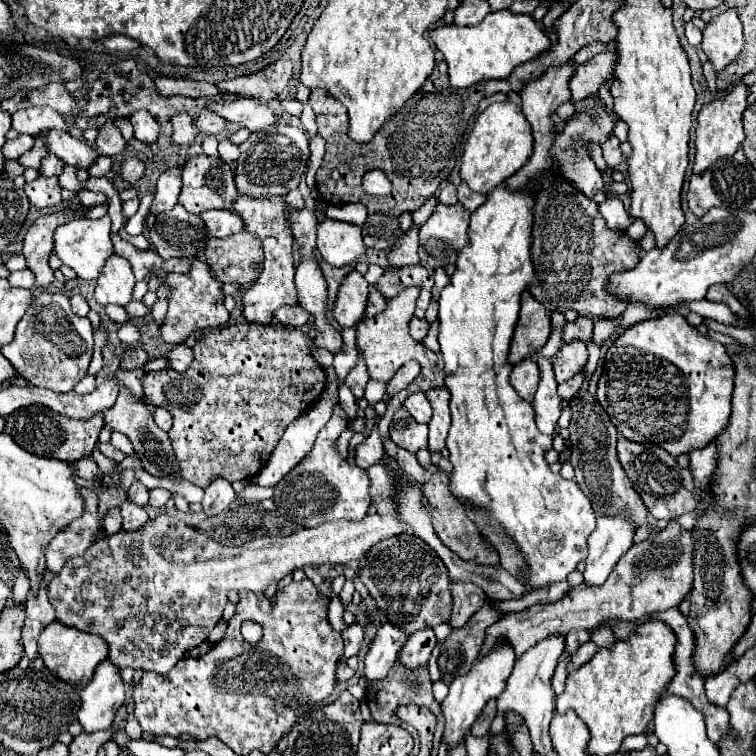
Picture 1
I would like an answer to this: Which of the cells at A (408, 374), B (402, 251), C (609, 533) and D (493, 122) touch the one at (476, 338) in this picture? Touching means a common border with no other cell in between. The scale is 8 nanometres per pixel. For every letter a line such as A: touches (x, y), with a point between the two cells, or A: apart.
A: apart
B: apart
C: touches (588, 537)
D: touches (494, 188)

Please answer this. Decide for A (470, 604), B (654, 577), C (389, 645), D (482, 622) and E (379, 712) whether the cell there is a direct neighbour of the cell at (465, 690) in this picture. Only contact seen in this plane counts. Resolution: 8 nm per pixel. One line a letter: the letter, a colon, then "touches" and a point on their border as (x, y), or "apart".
A: apart
B: touches (494, 646)
C: apart
D: touches (463, 674)
E: touches (443, 717)

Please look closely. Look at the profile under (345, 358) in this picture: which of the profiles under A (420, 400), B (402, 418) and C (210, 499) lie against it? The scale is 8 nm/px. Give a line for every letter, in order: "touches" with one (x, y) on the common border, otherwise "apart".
A: apart
B: apart
C: apart

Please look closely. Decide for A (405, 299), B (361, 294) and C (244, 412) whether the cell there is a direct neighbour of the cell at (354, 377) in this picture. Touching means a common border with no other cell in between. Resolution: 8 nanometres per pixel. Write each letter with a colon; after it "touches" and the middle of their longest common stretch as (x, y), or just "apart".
A: touches (364, 361)
B: apart
C: apart

